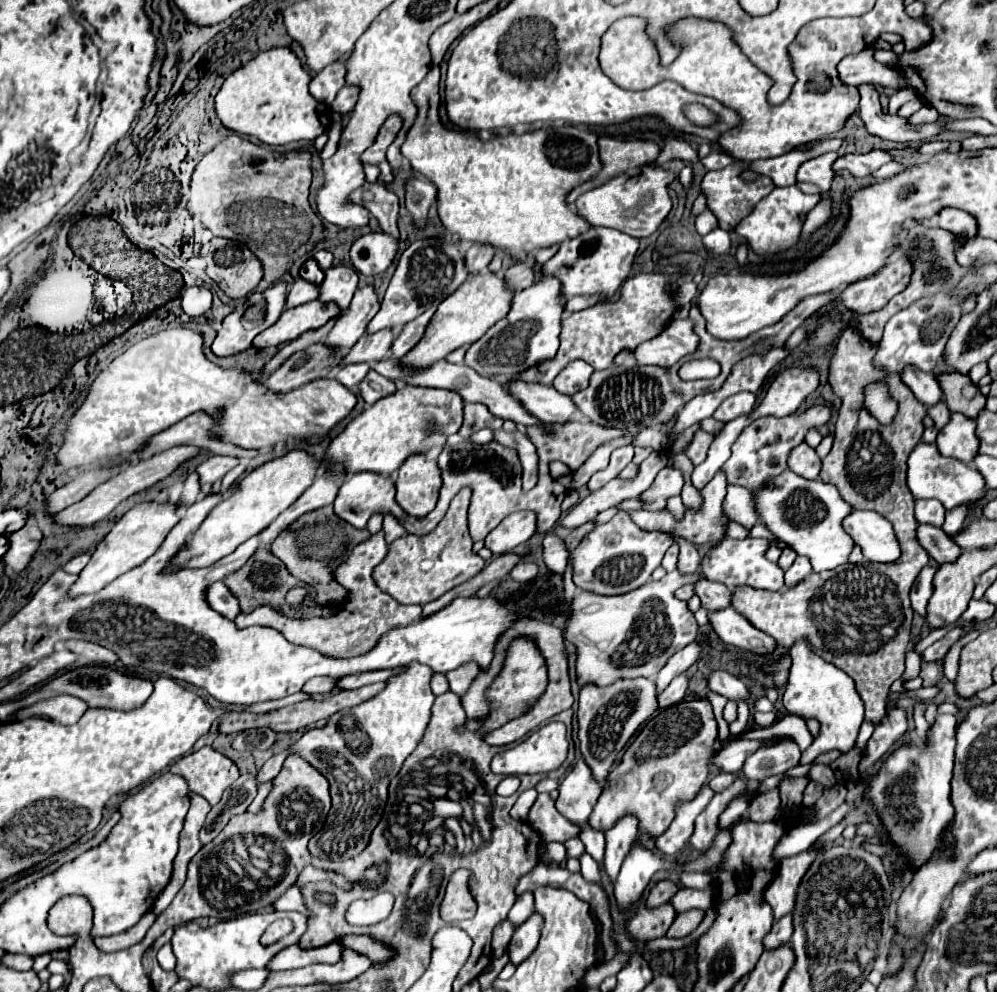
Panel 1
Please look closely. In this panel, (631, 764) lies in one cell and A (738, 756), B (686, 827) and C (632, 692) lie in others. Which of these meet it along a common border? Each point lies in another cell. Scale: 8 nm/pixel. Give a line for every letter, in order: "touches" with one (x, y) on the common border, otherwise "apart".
A: touches (711, 757)
B: touches (676, 808)
C: touches (627, 745)

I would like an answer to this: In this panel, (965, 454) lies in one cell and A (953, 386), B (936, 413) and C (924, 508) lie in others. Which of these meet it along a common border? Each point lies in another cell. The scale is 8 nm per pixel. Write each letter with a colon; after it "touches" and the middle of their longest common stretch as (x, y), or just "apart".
A: touches (962, 414)
B: touches (945, 423)
C: apart

